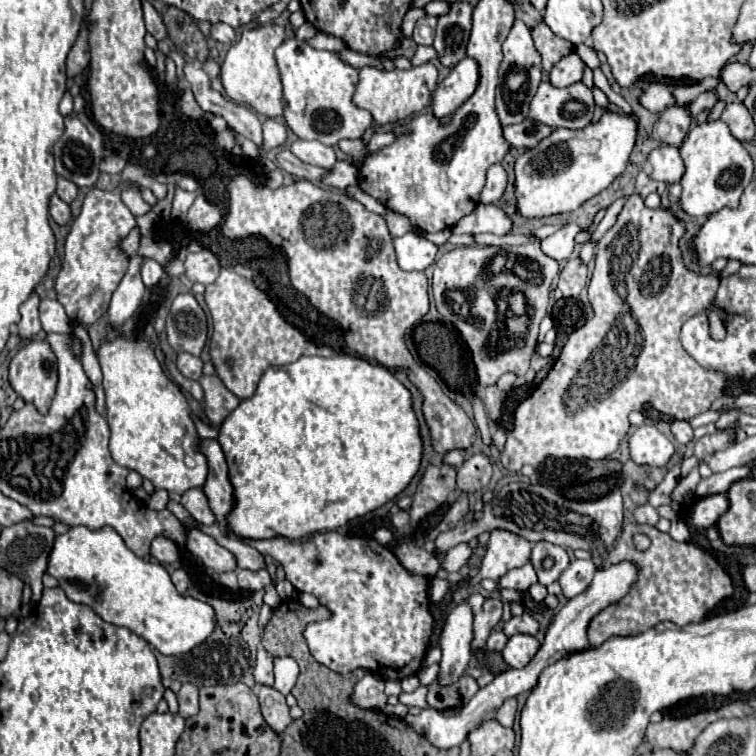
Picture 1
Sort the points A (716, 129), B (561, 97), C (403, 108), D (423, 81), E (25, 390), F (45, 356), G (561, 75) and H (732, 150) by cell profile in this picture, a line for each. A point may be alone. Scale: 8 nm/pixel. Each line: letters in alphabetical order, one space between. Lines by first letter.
A H
B
C D
E F
G

